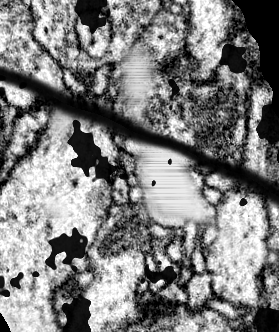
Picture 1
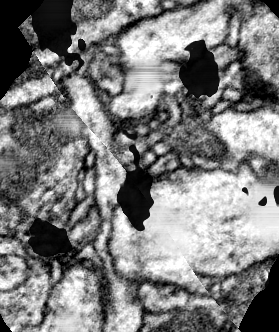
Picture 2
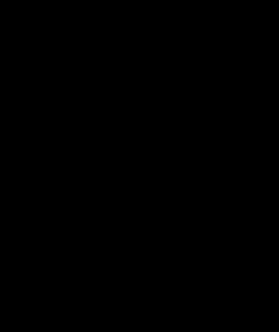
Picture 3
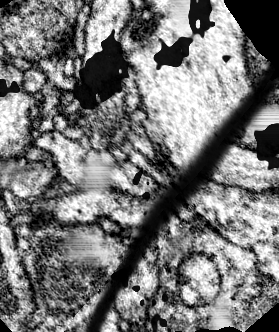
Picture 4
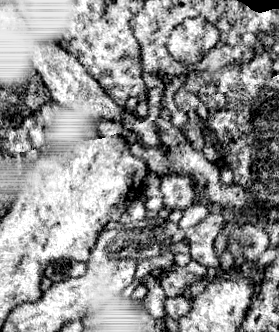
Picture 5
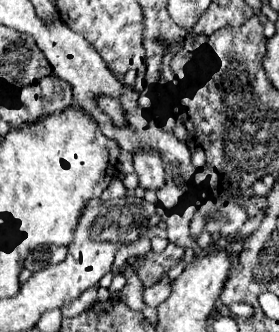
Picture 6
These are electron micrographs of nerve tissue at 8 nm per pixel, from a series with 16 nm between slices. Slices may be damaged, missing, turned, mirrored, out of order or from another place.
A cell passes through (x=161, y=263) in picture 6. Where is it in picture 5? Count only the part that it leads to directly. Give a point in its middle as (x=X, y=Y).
(x=178, y=279)

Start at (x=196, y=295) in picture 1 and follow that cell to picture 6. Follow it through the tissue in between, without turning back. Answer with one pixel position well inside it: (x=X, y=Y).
(x=159, y=293)

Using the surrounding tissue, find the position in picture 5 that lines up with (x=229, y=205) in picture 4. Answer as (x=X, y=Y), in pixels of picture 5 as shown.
(x=108, y=68)

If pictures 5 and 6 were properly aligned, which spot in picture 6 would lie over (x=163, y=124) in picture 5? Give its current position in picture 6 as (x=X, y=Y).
(x=130, y=105)

